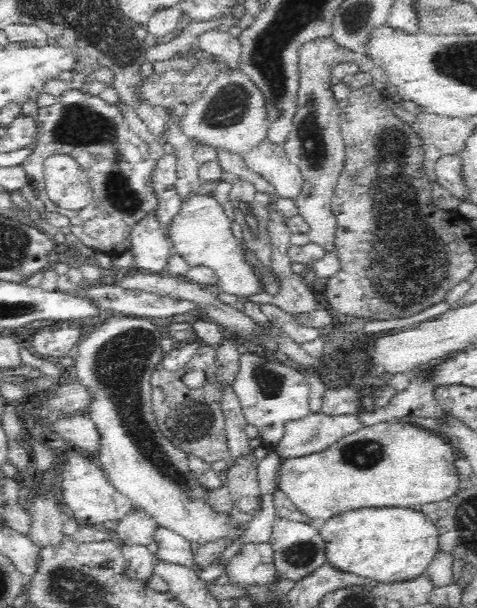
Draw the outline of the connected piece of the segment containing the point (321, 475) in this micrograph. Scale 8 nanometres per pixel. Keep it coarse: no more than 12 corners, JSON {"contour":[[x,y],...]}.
{"contour":[[380,422],[284,459],[277,486],[319,529],[362,508],[447,500],[451,446]]}

